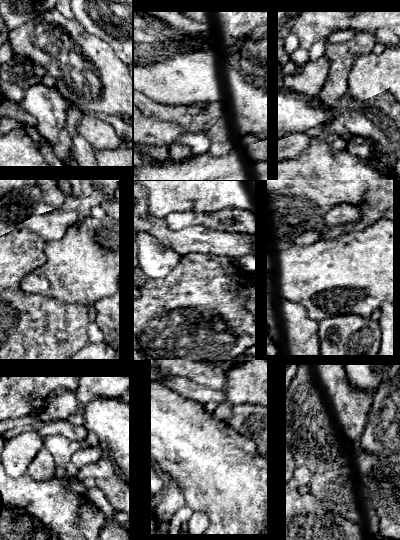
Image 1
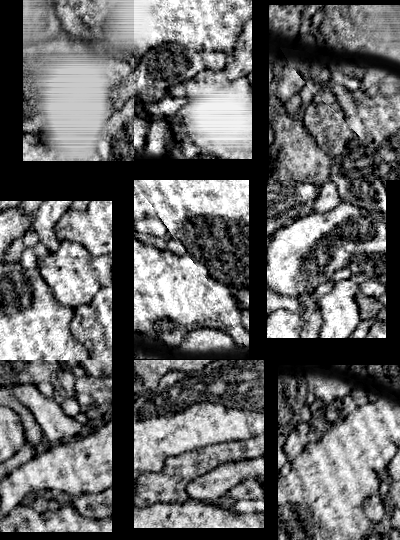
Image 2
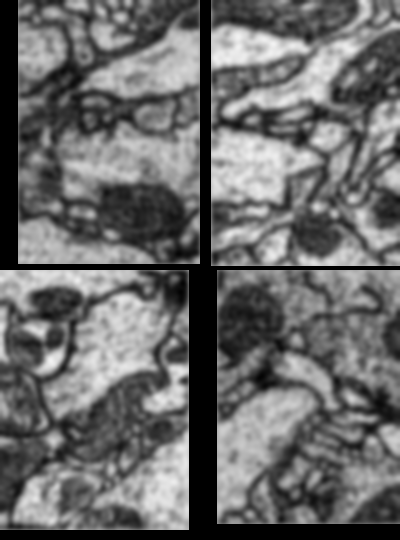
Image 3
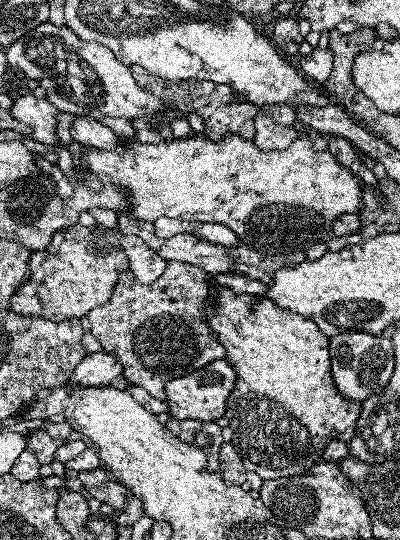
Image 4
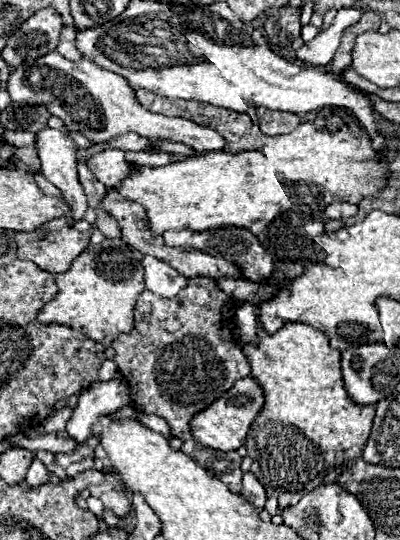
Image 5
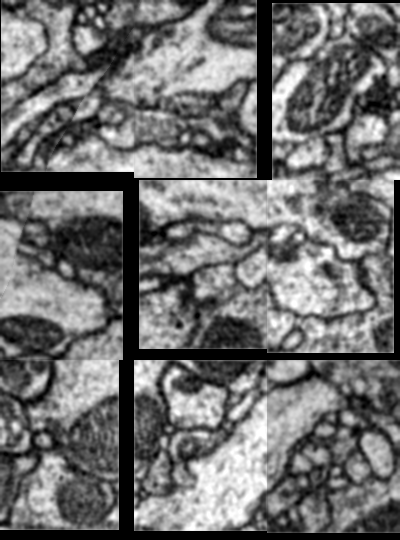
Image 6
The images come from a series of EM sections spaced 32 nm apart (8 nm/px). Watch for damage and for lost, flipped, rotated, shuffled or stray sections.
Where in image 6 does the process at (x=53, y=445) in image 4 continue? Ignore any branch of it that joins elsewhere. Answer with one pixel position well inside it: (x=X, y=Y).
(x=343, y=442)

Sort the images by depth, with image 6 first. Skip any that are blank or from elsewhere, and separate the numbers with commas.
6, 4, 1, 3, 5, 2

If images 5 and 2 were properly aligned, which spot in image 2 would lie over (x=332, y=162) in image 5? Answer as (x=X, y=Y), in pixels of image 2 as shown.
(x=179, y=194)

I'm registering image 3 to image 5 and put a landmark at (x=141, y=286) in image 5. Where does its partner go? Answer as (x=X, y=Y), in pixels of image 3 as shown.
(x=290, y=256)

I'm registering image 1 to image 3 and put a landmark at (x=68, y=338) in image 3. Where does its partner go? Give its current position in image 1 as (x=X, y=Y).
(x=322, y=336)

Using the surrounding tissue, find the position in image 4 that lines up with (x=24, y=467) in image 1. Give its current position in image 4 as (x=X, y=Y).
(x=9, y=466)

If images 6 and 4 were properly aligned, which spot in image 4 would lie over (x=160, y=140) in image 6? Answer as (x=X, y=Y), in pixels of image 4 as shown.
(x=223, y=131)

